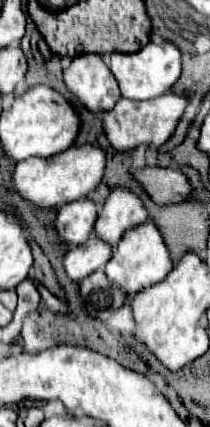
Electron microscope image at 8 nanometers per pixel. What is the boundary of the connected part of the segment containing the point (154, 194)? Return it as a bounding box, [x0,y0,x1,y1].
[132,167,190,205]

